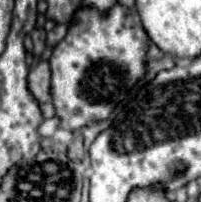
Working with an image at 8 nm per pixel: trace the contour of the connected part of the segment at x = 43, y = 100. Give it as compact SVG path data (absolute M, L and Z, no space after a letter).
M41 61L41 63L37 63L37 67L33 67L29 71L27 87L29 87L33 99L39 103L41 115L45 119L55 117L55 109L53 109L53 103L51 103L51 97L49 97L49 63Z

